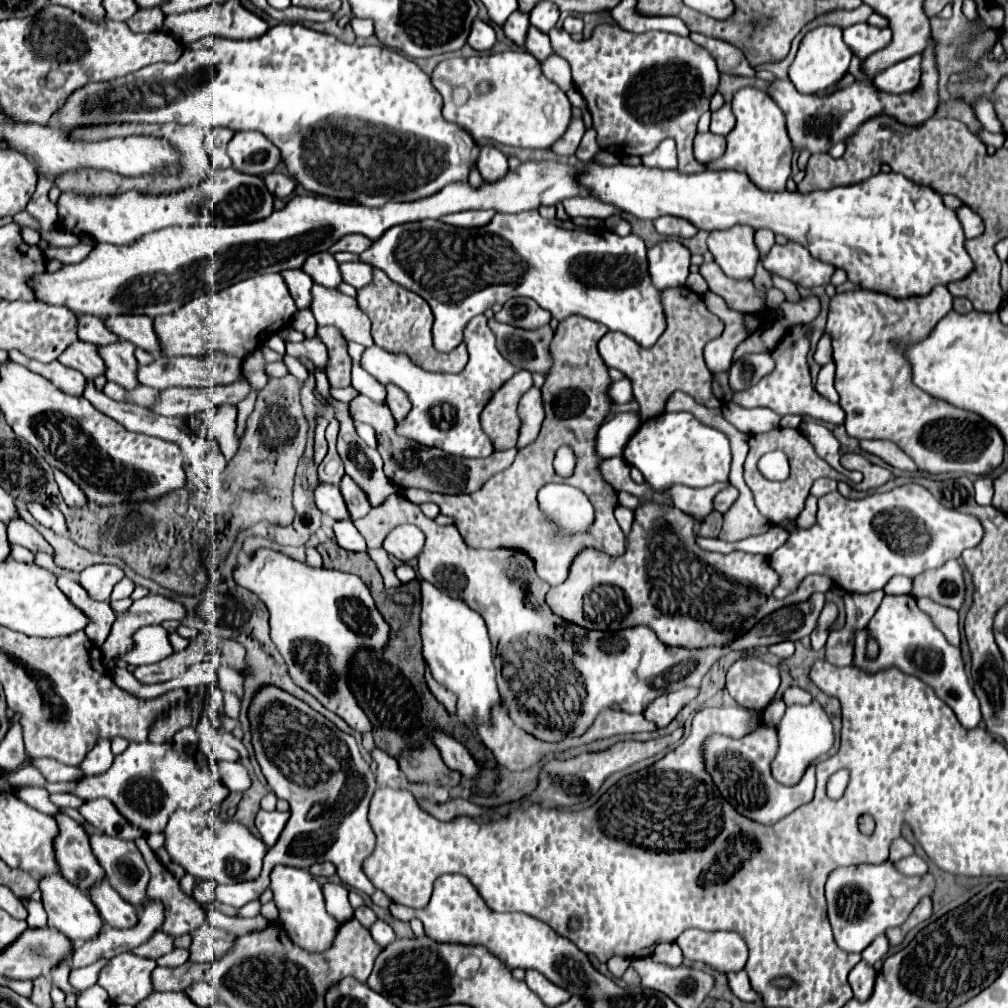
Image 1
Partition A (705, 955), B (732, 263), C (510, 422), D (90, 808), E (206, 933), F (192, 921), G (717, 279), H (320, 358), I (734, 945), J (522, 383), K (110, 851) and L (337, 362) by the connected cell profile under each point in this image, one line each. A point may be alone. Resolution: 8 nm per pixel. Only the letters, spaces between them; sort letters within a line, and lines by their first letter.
A I
B
C J
D
E
F
G
H
K
L

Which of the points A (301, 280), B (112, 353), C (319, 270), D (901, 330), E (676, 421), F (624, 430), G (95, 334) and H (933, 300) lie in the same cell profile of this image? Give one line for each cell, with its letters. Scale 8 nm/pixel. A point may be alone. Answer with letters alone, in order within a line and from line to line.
A
B
C
D H
E
F
G

